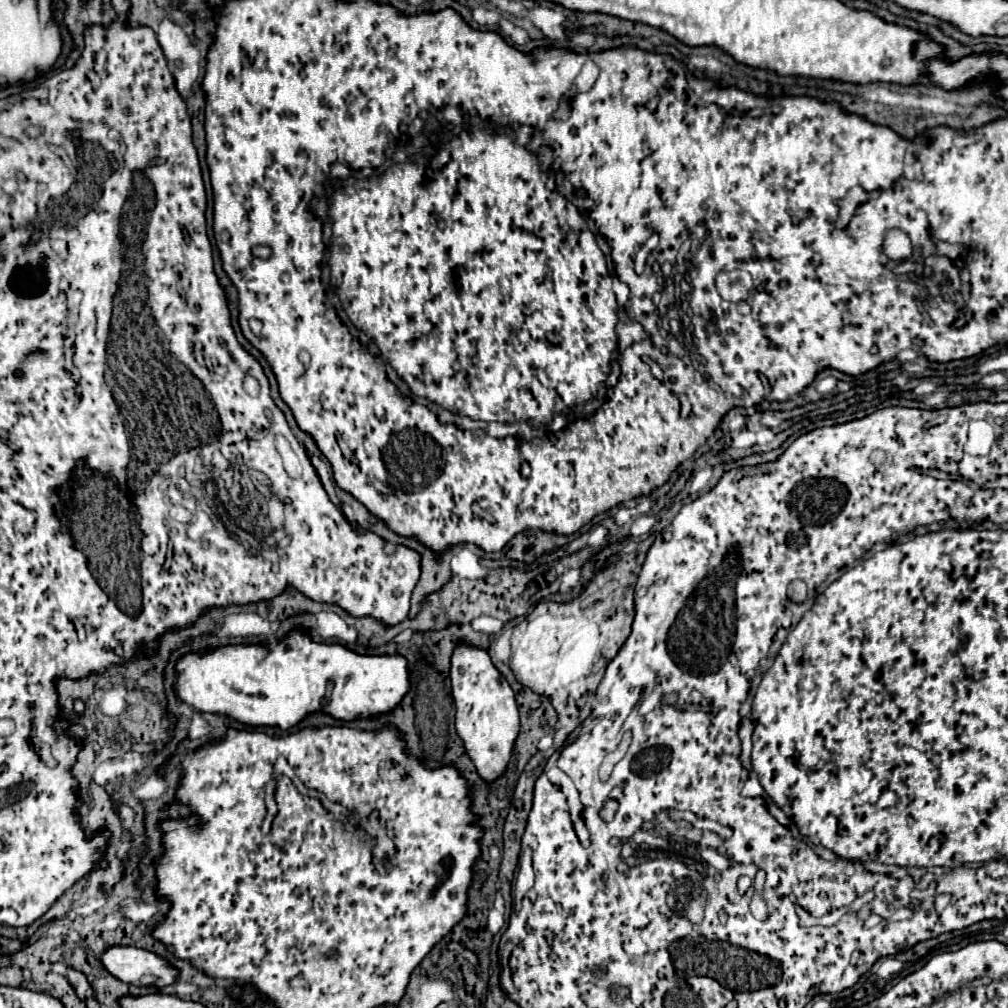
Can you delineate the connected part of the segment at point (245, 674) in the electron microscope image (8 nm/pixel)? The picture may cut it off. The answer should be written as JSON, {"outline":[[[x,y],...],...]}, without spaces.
{"outline":[[[291,631],[273,649],[237,645],[205,655],[189,653],[179,659],[177,673],[177,693],[183,703],[231,717],[241,725],[279,727],[281,731],[317,711],[337,721],[389,713],[411,689],[409,665],[403,655],[357,655],[339,643],[313,643],[303,631]]]}

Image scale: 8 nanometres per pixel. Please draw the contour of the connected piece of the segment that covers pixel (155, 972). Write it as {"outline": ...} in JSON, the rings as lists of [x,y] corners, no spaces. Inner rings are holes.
{"outline":[[[115,945],[103,953],[101,961],[111,975],[137,987],[173,985],[181,973],[167,959],[137,947]]]}

